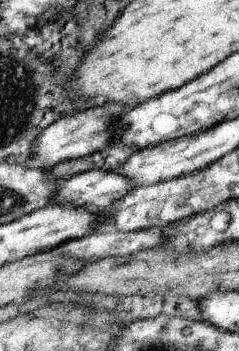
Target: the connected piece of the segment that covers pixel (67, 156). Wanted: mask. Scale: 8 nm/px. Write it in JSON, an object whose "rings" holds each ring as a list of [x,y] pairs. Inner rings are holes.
{"rings":[[[105,102],[102,106],[93,106],[83,112],[76,112],[71,116],[55,120],[41,132],[41,135],[37,136],[35,144],[31,146],[31,166],[47,171],[59,162],[71,160],[71,158],[75,160],[93,152],[99,152],[113,138],[115,134],[113,126],[125,110],[126,108],[119,104]]]}

